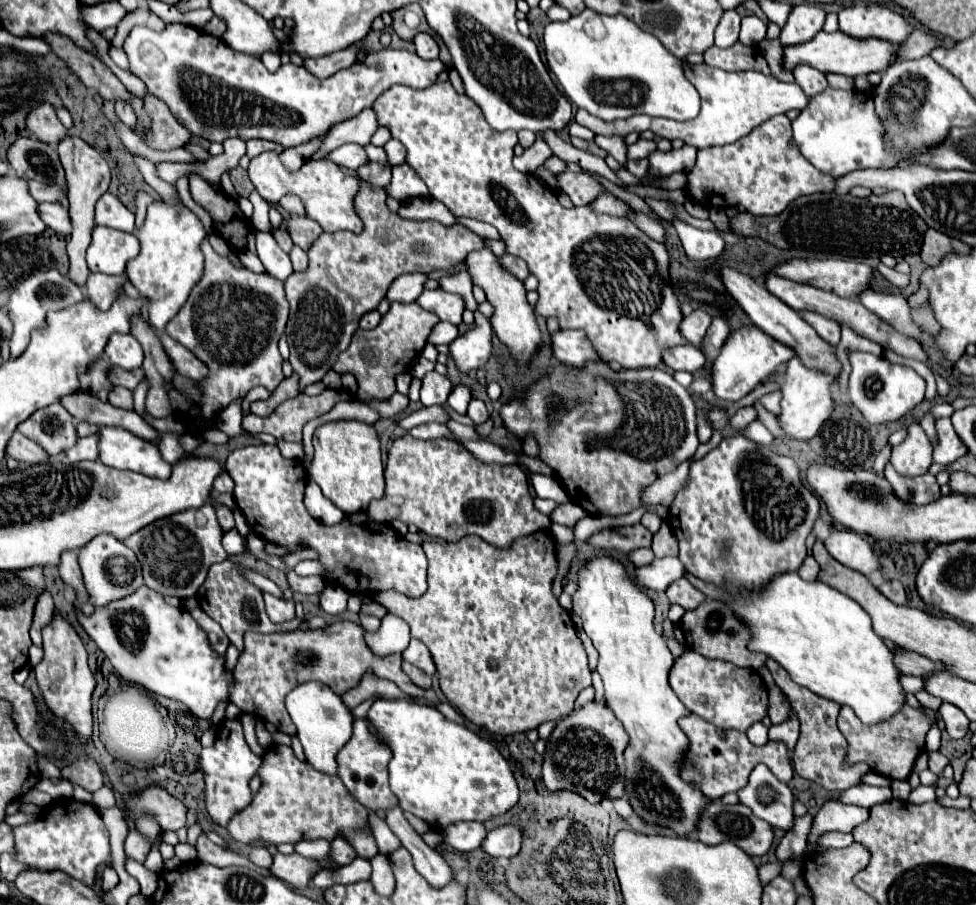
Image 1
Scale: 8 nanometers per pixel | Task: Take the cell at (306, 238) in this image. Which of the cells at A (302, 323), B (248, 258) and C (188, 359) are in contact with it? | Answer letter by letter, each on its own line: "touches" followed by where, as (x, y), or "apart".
A: touches (314, 242)
B: apart
C: apart

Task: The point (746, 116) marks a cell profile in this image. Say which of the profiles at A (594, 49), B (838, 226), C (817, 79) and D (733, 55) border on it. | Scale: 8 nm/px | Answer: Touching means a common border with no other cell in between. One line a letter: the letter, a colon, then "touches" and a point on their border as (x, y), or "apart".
A: touches (651, 115)
B: apart
C: touches (802, 89)
D: touches (736, 71)

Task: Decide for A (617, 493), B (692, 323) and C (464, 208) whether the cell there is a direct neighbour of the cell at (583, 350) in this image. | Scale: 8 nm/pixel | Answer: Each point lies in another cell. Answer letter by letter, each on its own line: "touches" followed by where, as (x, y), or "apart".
A: touches (585, 365)
B: apart
C: touches (588, 339)

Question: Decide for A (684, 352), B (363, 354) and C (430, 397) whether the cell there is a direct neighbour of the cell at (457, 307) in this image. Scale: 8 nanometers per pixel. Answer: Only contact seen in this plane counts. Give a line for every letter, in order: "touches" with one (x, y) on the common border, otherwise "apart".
A: apart
B: touches (428, 310)
C: apart

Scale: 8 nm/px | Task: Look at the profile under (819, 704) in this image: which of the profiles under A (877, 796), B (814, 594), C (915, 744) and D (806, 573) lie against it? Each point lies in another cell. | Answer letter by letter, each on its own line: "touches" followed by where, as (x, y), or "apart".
A: touches (850, 788)
B: touches (803, 685)
C: touches (847, 743)
D: apart

